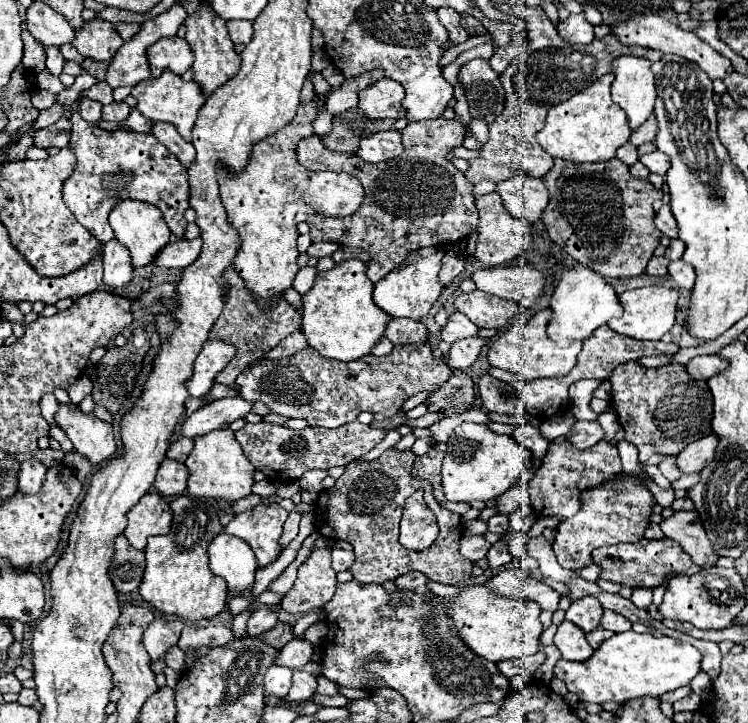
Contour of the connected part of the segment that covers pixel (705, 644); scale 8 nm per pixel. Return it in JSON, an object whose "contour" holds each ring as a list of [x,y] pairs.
{"contour":[[[683,637],[687,639],[689,643],[693,643],[701,655],[703,655],[703,661],[701,661],[701,669],[705,673],[709,673],[709,677],[713,677],[717,671],[719,671],[719,663],[721,663],[721,651],[717,647],[717,643],[711,643],[711,641],[699,641],[699,639],[691,639],[691,637]]]}

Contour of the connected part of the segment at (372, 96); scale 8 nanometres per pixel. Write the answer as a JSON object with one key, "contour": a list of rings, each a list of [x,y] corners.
{"contour":[[[379,79],[375,85],[367,87],[359,95],[359,109],[369,119],[399,119],[405,117],[405,109],[401,101],[405,97],[405,89],[401,83],[393,79]]]}

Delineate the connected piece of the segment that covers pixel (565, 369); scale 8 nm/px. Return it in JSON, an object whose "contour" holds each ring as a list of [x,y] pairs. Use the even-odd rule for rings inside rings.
{"contour":[[[549,307],[541,309],[531,319],[517,321],[503,335],[499,335],[499,339],[489,349],[489,355],[487,355],[489,357],[489,365],[505,369],[505,371],[511,371],[511,373],[519,375],[525,381],[569,375],[569,371],[577,363],[577,353],[581,351],[581,343],[573,343],[567,349],[561,349],[561,347],[553,345],[551,339],[547,337],[547,333],[545,333],[545,329],[547,329],[547,325],[551,321],[551,315],[553,315],[553,311]]]}

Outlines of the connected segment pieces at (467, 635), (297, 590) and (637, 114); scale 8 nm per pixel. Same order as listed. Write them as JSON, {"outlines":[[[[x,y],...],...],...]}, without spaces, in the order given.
{"outlines":[[[[467,585],[465,591],[449,601],[449,613],[459,627],[459,635],[465,639],[471,651],[477,651],[483,659],[505,661],[513,657],[525,657],[539,651],[539,639],[543,623],[539,619],[541,607],[529,599],[505,599],[493,595],[485,585]]],[[[329,547],[315,549],[309,555],[309,559],[299,567],[299,575],[297,575],[293,589],[281,599],[281,609],[291,615],[307,615],[313,609],[321,609],[333,597],[335,585],[337,585],[337,579],[335,579],[335,571],[331,567],[331,549]]],[[[621,57],[613,63],[615,81],[611,85],[613,101],[627,113],[631,131],[639,129],[651,115],[657,97],[651,61],[645,57]]]]}

